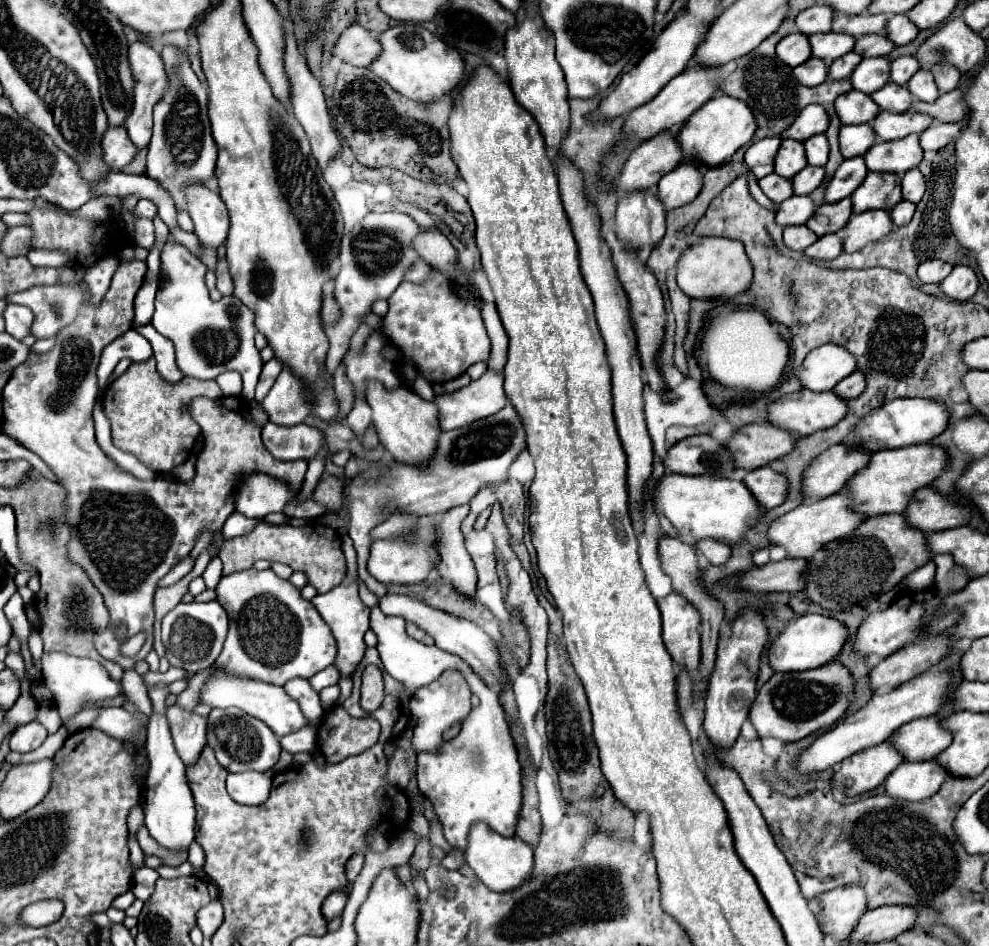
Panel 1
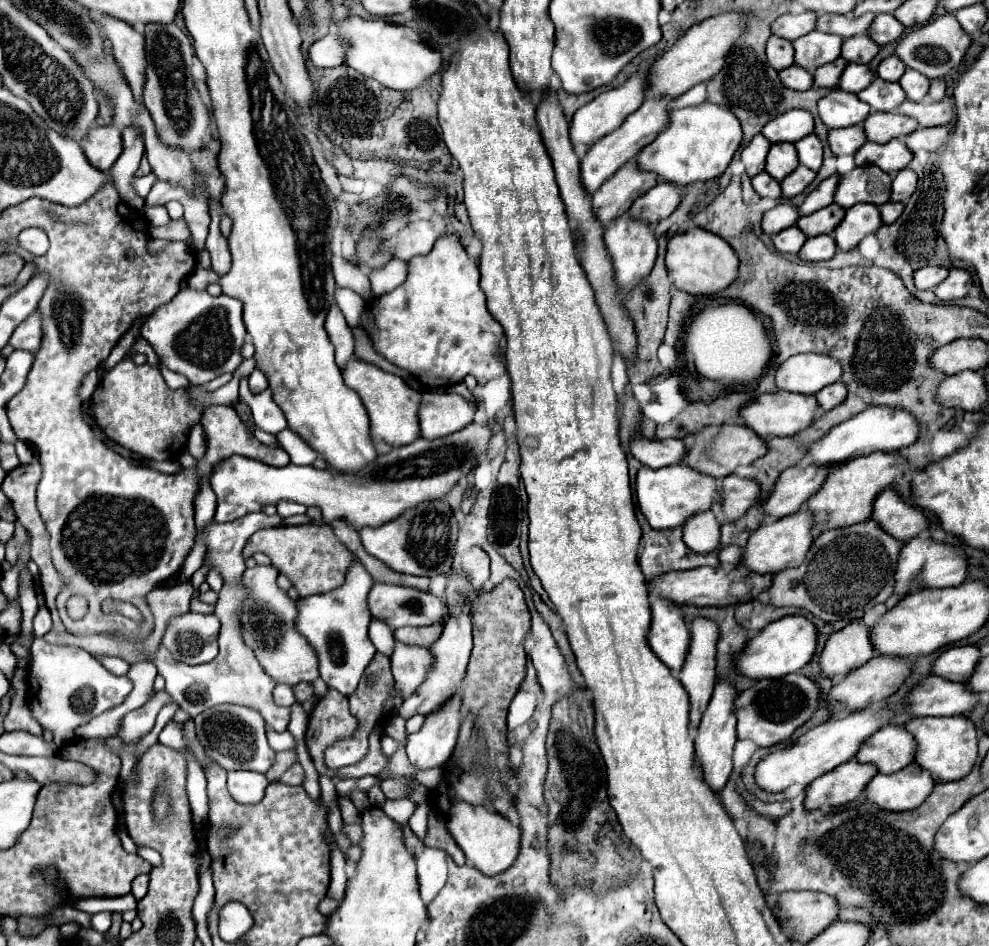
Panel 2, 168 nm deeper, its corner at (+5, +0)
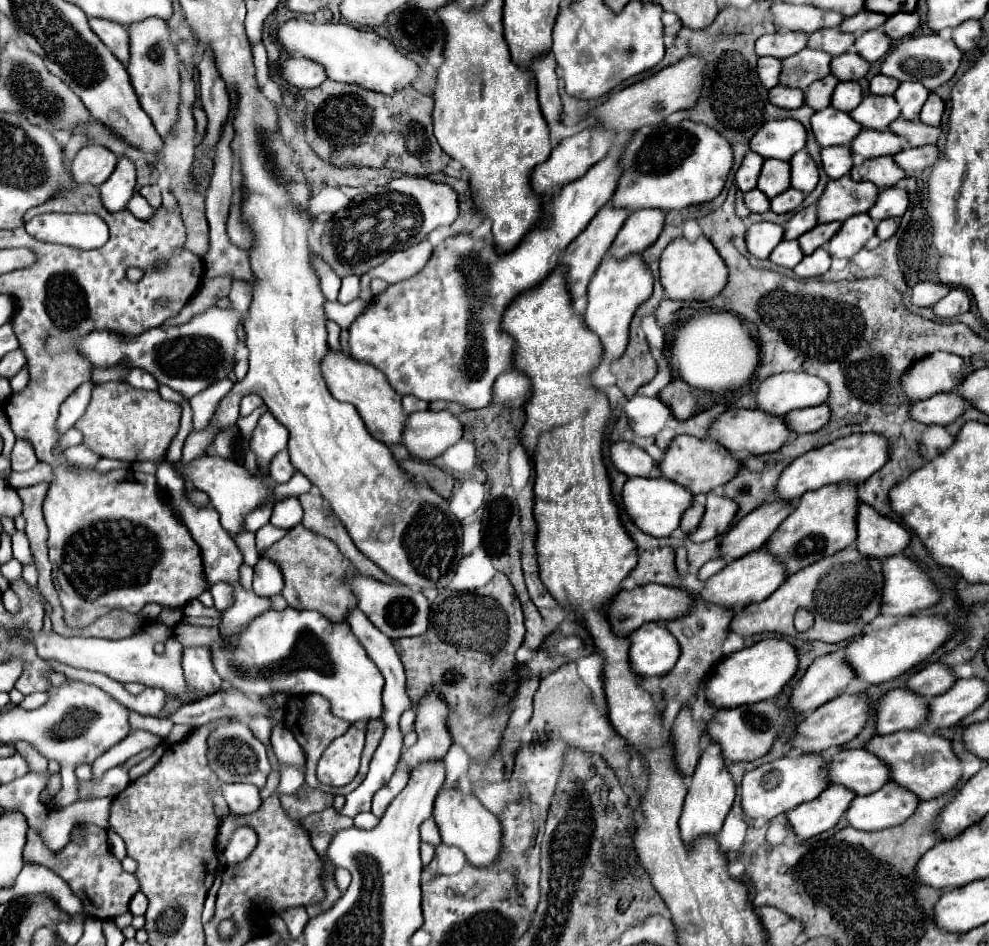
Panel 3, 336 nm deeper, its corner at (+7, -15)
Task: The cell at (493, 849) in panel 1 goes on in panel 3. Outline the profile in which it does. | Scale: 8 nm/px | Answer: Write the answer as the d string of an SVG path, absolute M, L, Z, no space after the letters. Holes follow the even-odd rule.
M442 789L436 797L432 815L434 815L434 821L438 823L442 843L450 845L450 847L458 847L474 867L488 867L498 861L498 855L502 849L502 825L500 825L498 817L494 817L474 795L466 795L460 789Z

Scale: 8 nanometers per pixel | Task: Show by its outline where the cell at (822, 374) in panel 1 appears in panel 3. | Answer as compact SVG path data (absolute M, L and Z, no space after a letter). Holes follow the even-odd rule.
M778 373L762 381L758 389L758 405L762 411L784 417L794 409L822 405L828 399L828 383L810 373Z

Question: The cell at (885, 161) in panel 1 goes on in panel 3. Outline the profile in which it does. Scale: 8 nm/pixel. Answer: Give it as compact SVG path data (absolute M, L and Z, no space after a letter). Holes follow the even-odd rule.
M878 157L878 159L868 159L868 161L852 167L850 177L854 181L872 181L880 189L886 189L890 185L902 183L904 171L894 163L892 157Z

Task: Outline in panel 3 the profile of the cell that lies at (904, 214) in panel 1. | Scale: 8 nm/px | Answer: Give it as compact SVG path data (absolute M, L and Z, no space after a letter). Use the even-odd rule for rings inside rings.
M884 219L884 221L880 221L878 223L878 227L876 227L876 235L884 241L884 239L890 239L894 233L896 233L896 229L898 229L898 225L900 225L900 219Z

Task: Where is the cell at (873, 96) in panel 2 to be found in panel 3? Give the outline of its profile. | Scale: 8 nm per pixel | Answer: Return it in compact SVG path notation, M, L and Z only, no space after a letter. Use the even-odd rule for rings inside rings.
M868 95L850 115L858 123L862 123L862 127L884 131L884 129L888 129L888 125L894 119L900 117L900 107L898 107L896 99L890 95L886 95L886 97Z

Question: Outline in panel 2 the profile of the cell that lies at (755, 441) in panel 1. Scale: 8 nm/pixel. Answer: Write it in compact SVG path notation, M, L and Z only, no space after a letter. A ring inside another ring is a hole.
M722 424L722 426L704 426L698 432L694 432L694 442L686 450L684 464L708 474L712 478L726 478L734 472L736 466L746 466L758 460L764 454L764 440L756 436L752 430L748 430L742 424Z

